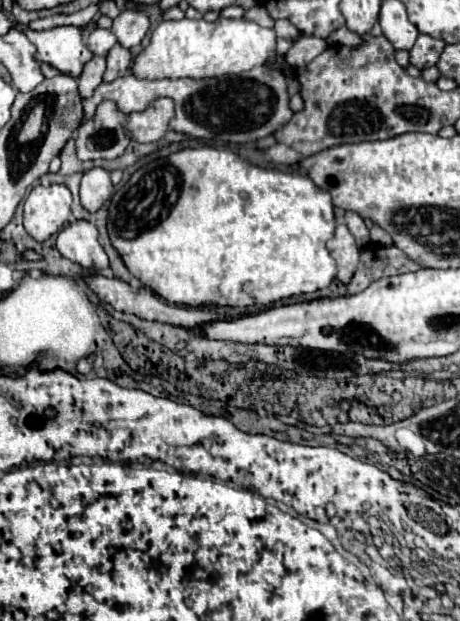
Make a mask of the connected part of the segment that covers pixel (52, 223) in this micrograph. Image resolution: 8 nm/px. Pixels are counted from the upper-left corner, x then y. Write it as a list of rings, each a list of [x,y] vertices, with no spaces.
[[[54,183],[48,187],[36,185],[24,203],[24,227],[36,241],[46,241],[48,237],[56,235],[66,223],[76,220],[71,212],[71,207],[72,193],[66,185],[60,185],[60,183]]]

